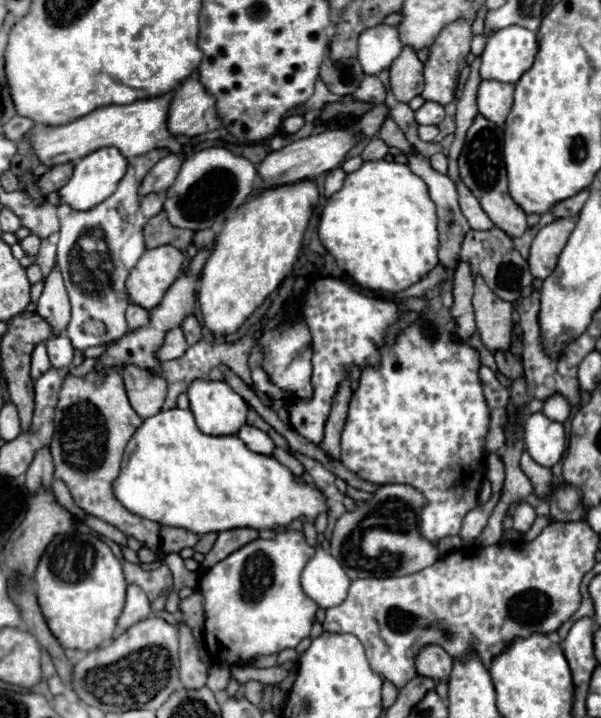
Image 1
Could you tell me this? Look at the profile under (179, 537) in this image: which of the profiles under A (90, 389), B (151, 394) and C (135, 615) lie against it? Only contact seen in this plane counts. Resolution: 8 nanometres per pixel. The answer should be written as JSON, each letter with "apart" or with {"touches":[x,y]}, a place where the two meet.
{"A":{"touches":[160,541]},"B":"apart","C":"apart"}

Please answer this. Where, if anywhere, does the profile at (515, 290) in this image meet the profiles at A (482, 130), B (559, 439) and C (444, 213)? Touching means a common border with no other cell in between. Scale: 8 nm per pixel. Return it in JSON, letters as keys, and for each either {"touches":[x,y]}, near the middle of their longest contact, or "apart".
{"A":{"touches":[505,233]},"B":"apart","C":{"touches":[460,244]}}

